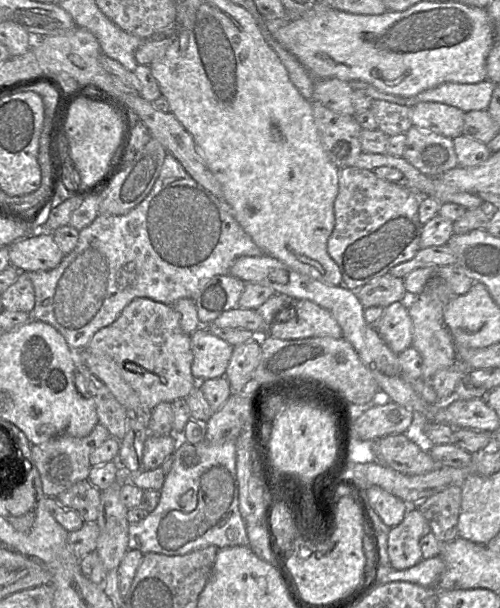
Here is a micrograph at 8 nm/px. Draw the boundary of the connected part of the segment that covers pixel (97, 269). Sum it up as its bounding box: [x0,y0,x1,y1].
[28,153,262,352]

